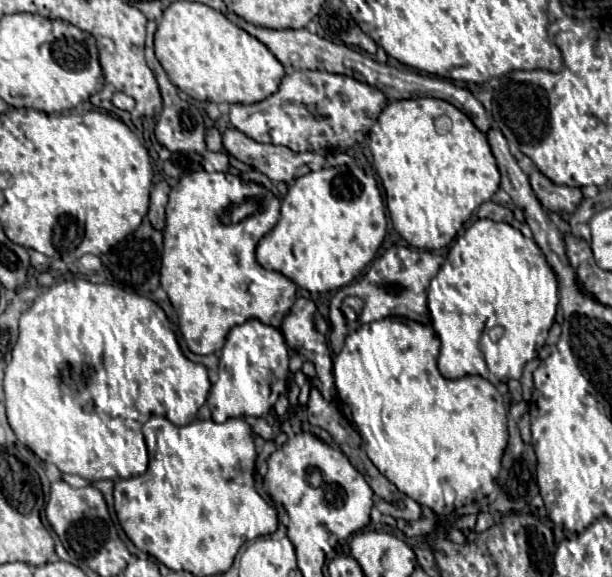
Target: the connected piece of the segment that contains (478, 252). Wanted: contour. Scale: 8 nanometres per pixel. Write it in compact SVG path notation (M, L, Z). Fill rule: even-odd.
M477 219L463 235L458 236L450 246L447 261L441 265L439 273L430 281L427 303L429 315L433 319L433 329L441 339L439 371L447 379L459 379L465 375L483 375L491 383L519 379L523 365L537 357L539 349L545 345L549 327L553 325L559 293L553 269L547 265L541 249L533 239L521 235L519 229L509 223L497 223L491 219ZM501 325L505 329L503 337L497 341L497 361L489 365L479 349L479 337L485 327Z

